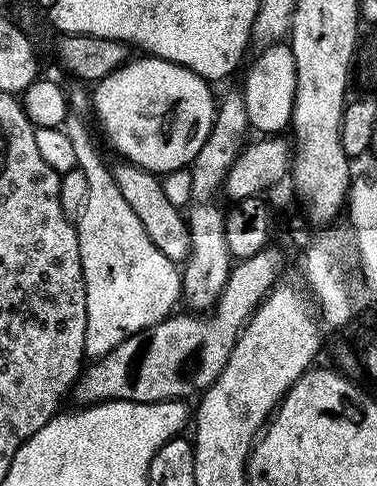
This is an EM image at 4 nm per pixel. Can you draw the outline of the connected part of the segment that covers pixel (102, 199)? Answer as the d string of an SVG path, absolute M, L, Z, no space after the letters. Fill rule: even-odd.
M70 111L65 116L63 134L73 148L73 157L77 160L79 168L85 172L85 206L81 209L81 218L76 218L77 238L79 239L79 259L83 263L83 279L87 291L87 335L85 336L85 356L96 359L107 355L123 339L133 333L150 329L178 308L182 300L181 275L182 270L143 231L143 223L135 211L131 211L131 203L123 199L123 191L115 187L113 170L101 158L97 145L93 142L93 133L85 123L86 118L76 111Z

